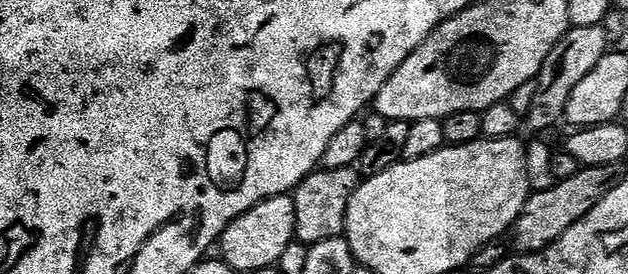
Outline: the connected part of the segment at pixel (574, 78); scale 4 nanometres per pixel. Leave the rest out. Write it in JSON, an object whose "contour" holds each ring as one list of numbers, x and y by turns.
{"contour":[[572,26,554,44,550,56,546,56,546,64,542,64,539,74,534,79,536,91,532,94,532,103,526,110,526,126,532,130,548,130,551,126,561,125,564,122,564,113,566,104,570,101,570,92,574,92,574,87,583,80,590,68,598,64,605,54,610,50,610,39,603,26,591,26,582,28,581,26]]}

